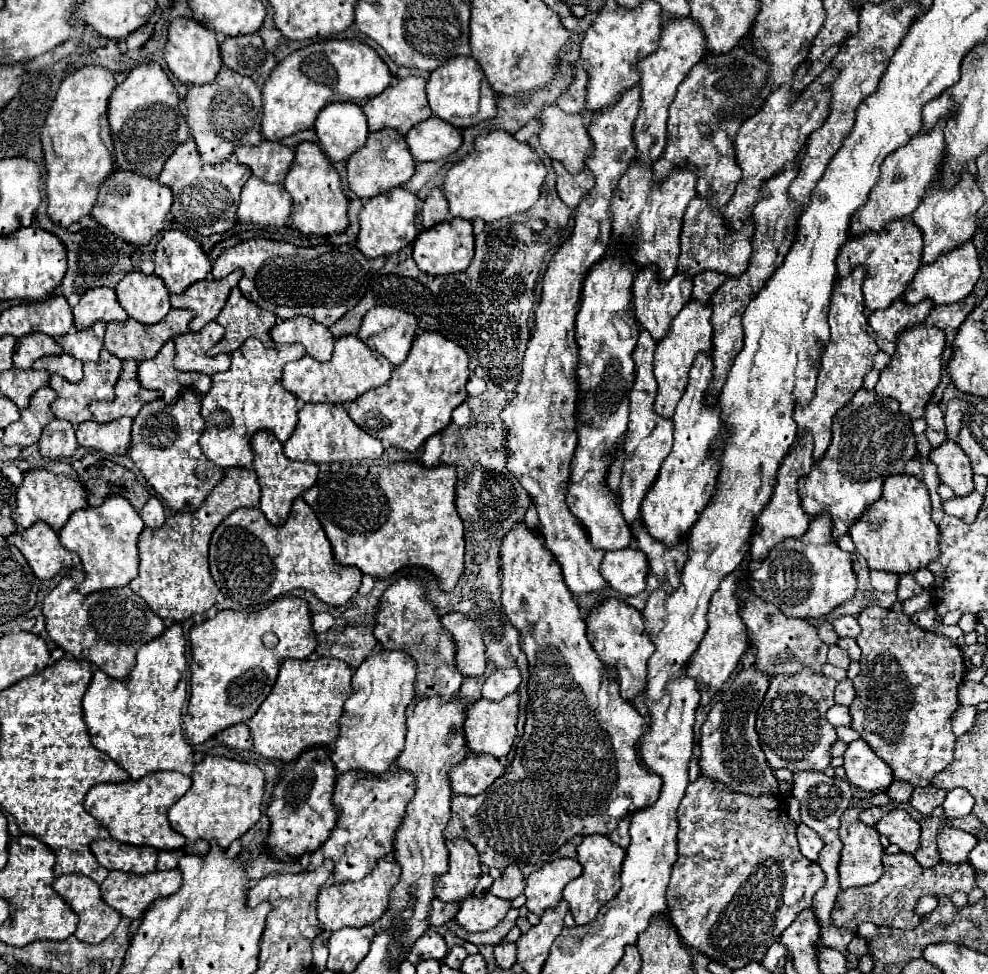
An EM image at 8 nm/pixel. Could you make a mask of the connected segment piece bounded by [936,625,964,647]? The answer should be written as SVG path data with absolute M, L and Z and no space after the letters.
M940 625L940 629L936 629L936 633L938 633L938 635L946 635L946 637L950 637L958 647L964 645L964 631L962 631L958 625L952 625L952 627L948 627L948 625Z

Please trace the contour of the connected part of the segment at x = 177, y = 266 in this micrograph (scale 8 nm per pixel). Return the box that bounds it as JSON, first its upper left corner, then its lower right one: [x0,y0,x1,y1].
[154,231,210,293]

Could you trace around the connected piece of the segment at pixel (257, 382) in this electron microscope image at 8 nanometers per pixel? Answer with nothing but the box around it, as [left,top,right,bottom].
[200,339,304,469]

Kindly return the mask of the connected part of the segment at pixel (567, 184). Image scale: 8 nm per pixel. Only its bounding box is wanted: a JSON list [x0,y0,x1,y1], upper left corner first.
[552,161,594,209]

